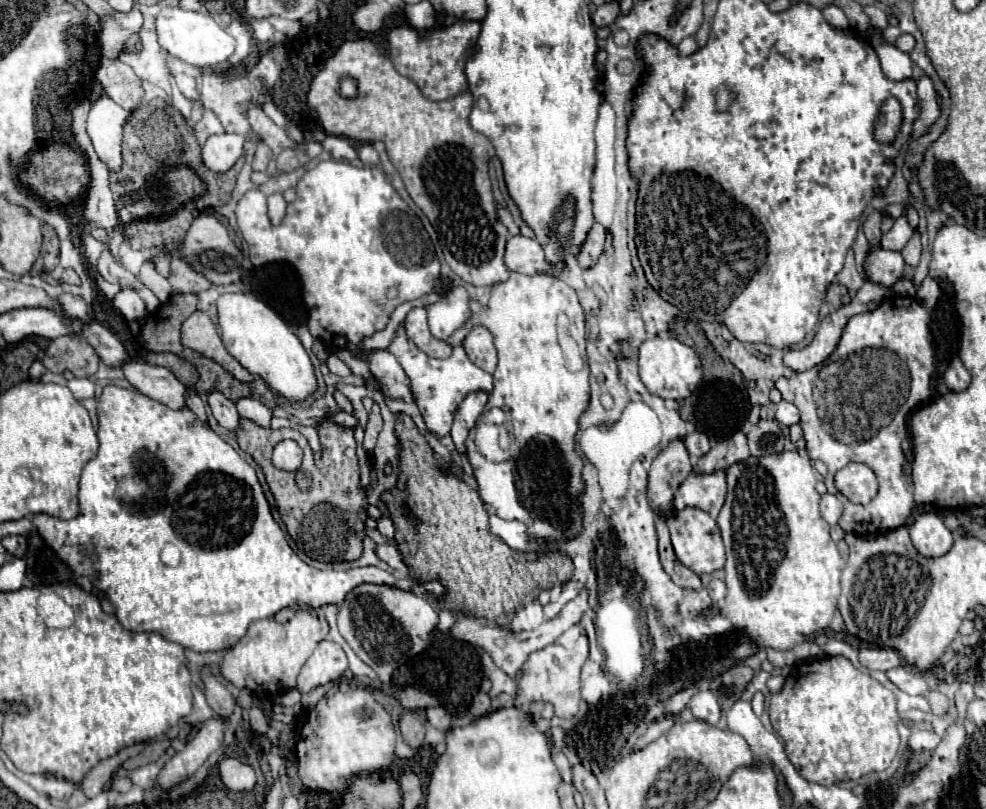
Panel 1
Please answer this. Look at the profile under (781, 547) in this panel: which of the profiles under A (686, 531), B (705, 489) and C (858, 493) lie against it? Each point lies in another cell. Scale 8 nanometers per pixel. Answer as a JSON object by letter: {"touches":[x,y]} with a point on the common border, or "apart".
{"A":{"touches":[720,533]},"B":{"touches":[725,495]},"C":"apart"}

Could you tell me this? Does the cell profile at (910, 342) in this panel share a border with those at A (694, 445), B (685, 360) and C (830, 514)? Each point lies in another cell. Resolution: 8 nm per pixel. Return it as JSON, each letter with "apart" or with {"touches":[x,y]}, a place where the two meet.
{"A":"apart","B":"apart","C":{"touches":[841,502]}}

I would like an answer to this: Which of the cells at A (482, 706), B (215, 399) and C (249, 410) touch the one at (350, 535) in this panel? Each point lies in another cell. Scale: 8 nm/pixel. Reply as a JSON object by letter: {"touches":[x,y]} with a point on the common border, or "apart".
{"A":"apart","B":{"touches":[239,426]},"C":{"touches":[255,423]}}

